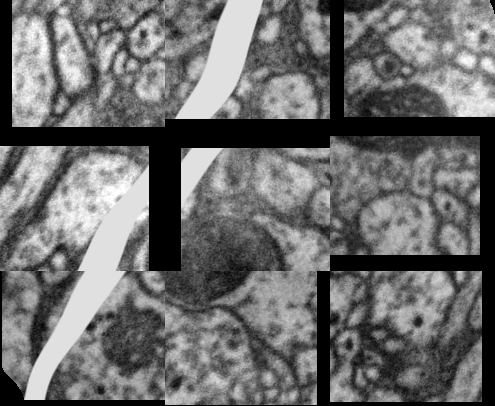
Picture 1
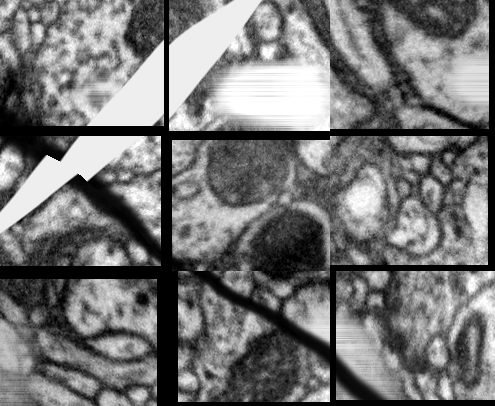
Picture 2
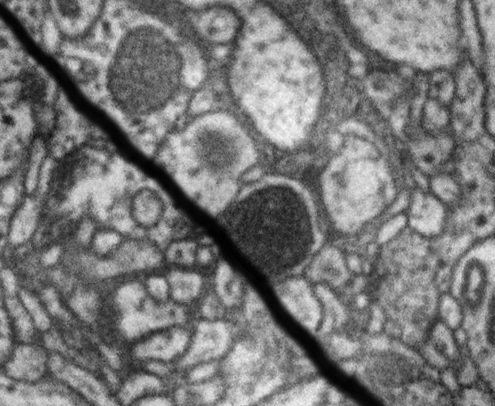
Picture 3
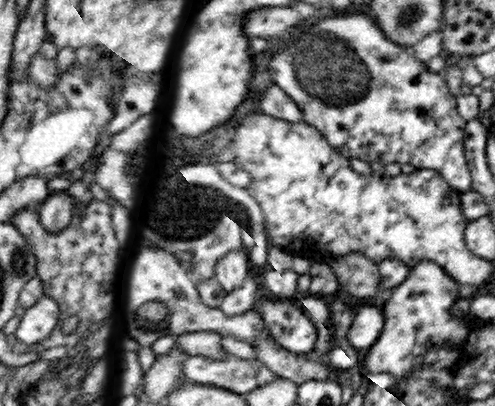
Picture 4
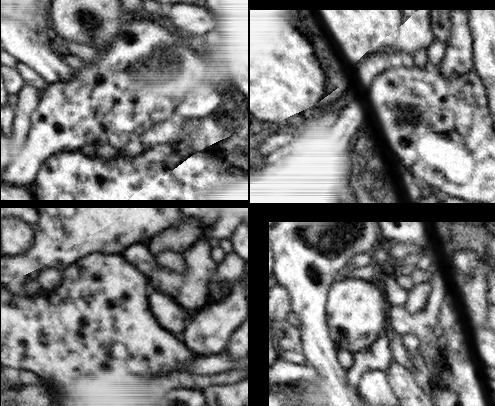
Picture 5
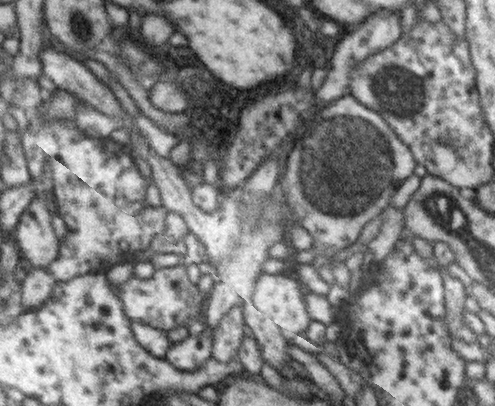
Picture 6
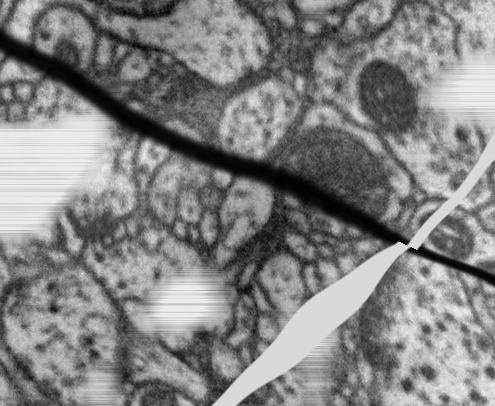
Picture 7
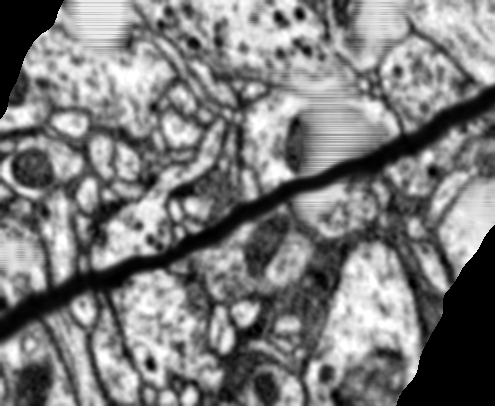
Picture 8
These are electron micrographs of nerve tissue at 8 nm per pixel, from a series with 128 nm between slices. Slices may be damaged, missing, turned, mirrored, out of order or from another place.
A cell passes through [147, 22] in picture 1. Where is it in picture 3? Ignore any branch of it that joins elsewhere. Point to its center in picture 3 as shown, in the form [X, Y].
[428, 214]

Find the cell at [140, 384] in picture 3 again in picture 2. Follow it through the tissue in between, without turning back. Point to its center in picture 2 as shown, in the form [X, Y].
[81, 382]

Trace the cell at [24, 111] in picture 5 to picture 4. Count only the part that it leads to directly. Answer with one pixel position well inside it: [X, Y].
[474, 133]

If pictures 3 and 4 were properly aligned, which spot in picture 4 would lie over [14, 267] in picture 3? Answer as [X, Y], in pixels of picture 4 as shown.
[490, 286]

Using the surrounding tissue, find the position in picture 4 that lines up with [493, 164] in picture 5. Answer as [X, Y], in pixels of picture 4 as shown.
[4, 148]

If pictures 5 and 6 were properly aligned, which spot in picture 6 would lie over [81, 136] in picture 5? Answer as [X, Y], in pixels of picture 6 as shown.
[74, 126]

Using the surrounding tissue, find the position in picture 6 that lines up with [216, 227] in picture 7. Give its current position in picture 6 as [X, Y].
[208, 250]

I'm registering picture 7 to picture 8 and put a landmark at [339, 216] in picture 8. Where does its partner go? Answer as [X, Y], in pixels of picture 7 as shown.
[249, 99]

